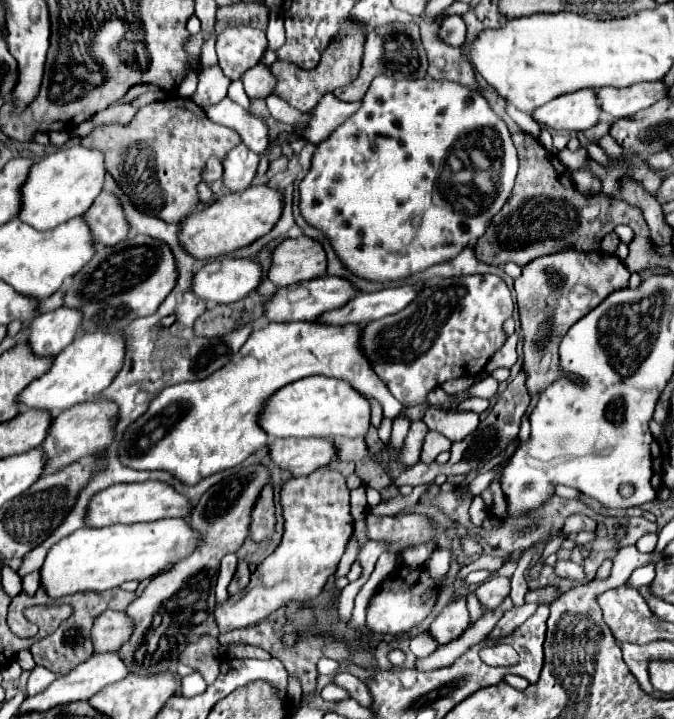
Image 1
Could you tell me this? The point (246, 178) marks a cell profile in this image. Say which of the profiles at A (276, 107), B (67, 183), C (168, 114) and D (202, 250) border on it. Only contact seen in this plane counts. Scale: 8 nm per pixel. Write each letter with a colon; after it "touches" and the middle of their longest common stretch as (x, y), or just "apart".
A: apart
B: apart
C: touches (230, 150)
D: touches (244, 190)

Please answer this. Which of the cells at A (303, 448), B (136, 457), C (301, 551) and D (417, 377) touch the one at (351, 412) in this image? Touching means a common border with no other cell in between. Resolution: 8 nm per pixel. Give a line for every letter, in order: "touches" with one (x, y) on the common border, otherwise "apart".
A: touches (301, 437)
B: touches (298, 380)
C: apart
D: apart

